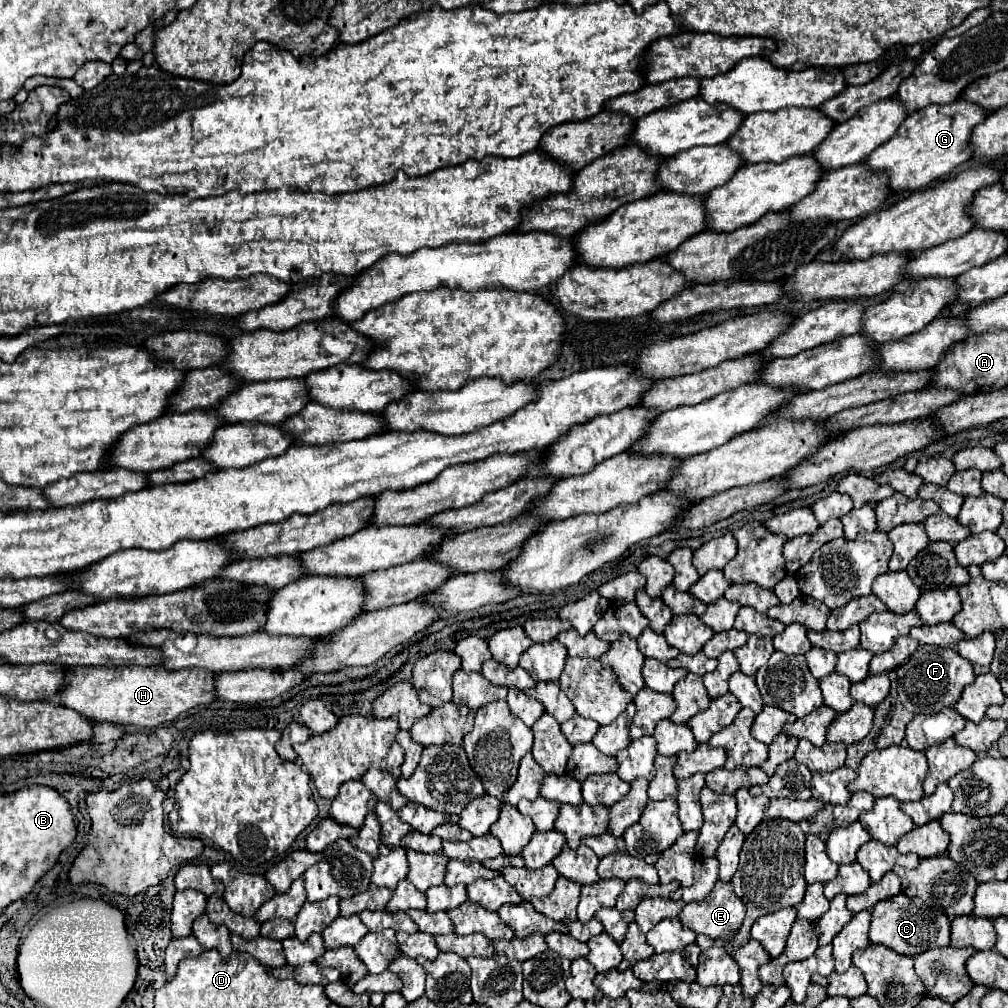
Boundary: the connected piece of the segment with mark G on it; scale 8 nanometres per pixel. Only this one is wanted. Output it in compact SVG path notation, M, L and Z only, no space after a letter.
M963 98L943 106L927 106L925 110L909 114L899 126L897 134L881 144L877 150L873 150L873 154L867 156L865 164L873 170L885 170L889 174L889 186L895 192L919 190L973 156L973 128L981 124L987 116L989 114L983 114L979 106L963 102Z

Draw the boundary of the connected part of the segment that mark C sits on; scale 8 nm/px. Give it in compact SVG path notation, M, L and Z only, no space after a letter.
M899 894L895 898L881 900L875 906L869 938L871 938L871 942L885 944L899 954L917 956L929 948L949 946L949 934L951 934L951 922L943 912L927 906L919 898L909 898L905 894Z

